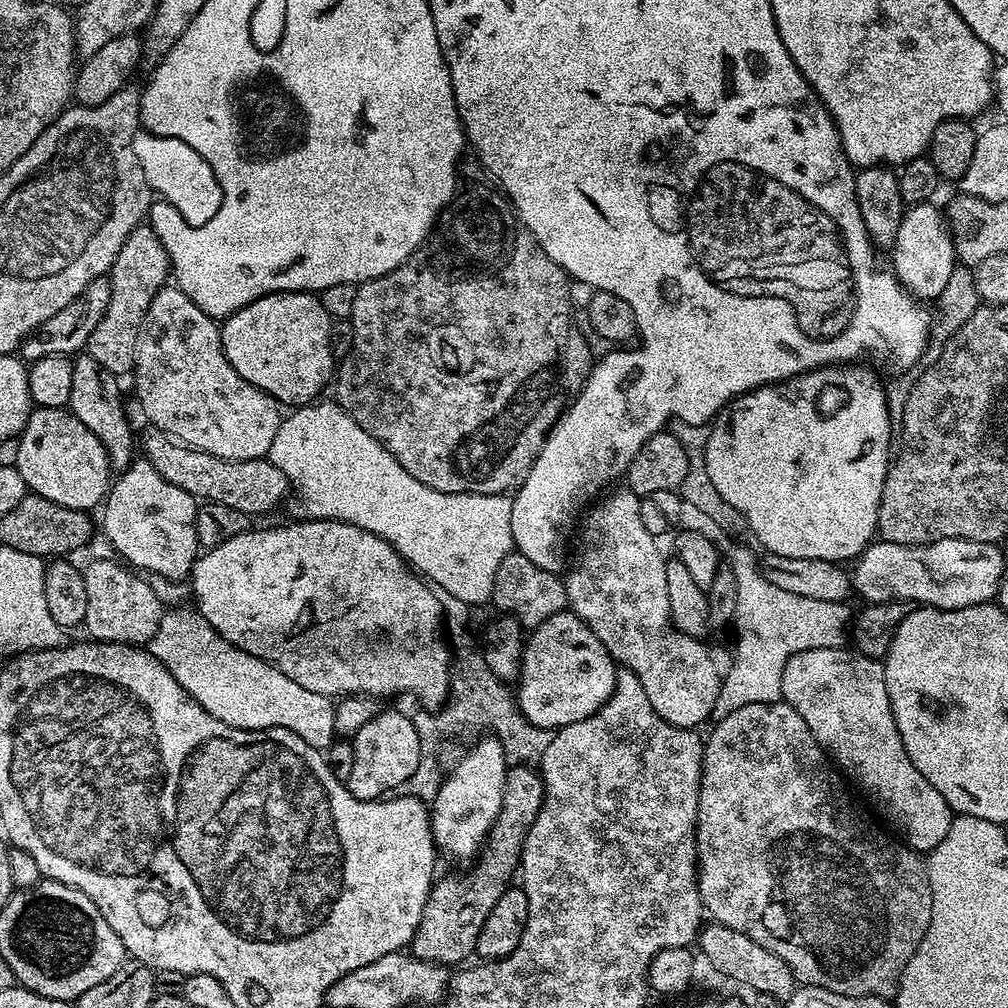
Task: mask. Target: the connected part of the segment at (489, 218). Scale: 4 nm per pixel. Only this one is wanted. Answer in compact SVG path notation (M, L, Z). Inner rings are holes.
M464 162L459 165L459 187L457 187L456 195L452 197L448 207L440 213L428 239L419 248L414 250L414 254L410 254L410 258L406 258L406 262L402 262L394 270L390 270L378 278L365 280L363 284L357 287L356 297L354 298L354 310L350 317L354 326L354 342L350 346L350 354L346 354L339 361L338 367L335 369L334 388L336 384L336 396L334 396L334 400L335 403L339 404L341 410L346 414L350 414L350 418L354 418L354 422L358 422L358 426L362 426L362 430L369 432L400 463L402 470L406 470L406 474L418 478L418 482L422 482L426 486L446 494L466 494L469 492L475 496L502 496L515 493L530 474L534 462L538 458L544 444L548 441L548 433L551 432L557 420L564 415L570 401L579 396L584 388L584 384L588 380L588 374L592 370L594 355L592 356L592 348L588 345L587 338L580 333L580 328L576 325L575 318L572 317L572 292L568 289L568 284L570 285L568 273L562 270L562 266L558 266L558 262L554 262L548 257L546 250L542 250L542 246L536 241L536 237L532 235L530 229L517 216L515 208L512 207L512 201L504 195L496 181L484 171L479 163L471 163L467 164L467 162Z

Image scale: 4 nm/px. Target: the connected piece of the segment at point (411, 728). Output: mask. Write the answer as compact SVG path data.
M382 710L356 736L351 737L350 743L354 750L354 770L350 770L350 778L346 781L350 794L359 800L379 800L395 793L418 770L420 761L421 729L408 716L400 712Z

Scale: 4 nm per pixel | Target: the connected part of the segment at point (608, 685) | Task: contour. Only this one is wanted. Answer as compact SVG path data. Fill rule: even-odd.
M565 610L554 614L548 621L542 622L531 633L527 641L524 658L520 661L520 696L518 692L518 707L522 715L534 726L555 730L565 728L568 724L582 722L582 718L590 718L606 703L612 691L616 689L617 661L612 659L611 652L593 634L587 624L576 617L576 613Z

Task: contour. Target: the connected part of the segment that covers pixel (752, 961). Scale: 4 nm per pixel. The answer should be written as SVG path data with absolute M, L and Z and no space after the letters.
M705 923L700 929L699 944L705 958L712 963L714 971L721 972L722 975L729 976L730 979L737 980L748 988L753 988L753 993L772 996L783 1002L788 1000L790 994L794 994L794 990L798 987L790 966L786 966L786 962L782 962L778 954L766 950L766 946L758 946L754 938L746 938L746 934L730 930L725 924Z

